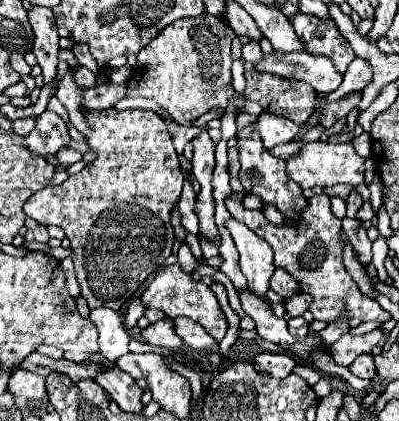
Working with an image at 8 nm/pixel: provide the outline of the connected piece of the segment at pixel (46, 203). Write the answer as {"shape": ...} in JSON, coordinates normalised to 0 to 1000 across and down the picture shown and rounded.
{"shape":[[[173,169],[153,197],[148,197],[148,211],[143,211],[143,235],[163,249],[168,268],[173,268],[173,283],[178,292],[193,302],[193,311],[203,311],[213,321],[213,335],[223,344],[223,354],[243,368],[228,387],[213,392],[213,401],[203,401],[193,416],[173,416],[168,430],[158,430],[153,439],[138,439],[138,444],[113,444],[103,449],[98,458],[83,458],[83,468],[73,468],[73,477],[58,487],[58,501],[68,506],[68,515],[83,515],[93,520],[98,530],[108,534],[143,534],[163,549],[163,558],[173,563],[178,572],[178,591],[183,591],[183,625],[188,625],[188,648],[193,648],[193,667],[198,667],[198,682],[203,682],[203,696],[208,705],[218,710],[223,729],[248,729],[248,724],[263,724],[263,729],[278,729],[283,739],[293,739],[318,710],[328,710],[348,677],[383,648],[393,644],[409,620],[429,606],[429,587],[434,587],[434,539],[429,539],[429,496],[444,487],[449,468],[454,468],[454,444],[459,444],[459,411],[454,411],[454,392],[449,392],[449,373],[439,363],[439,349],[434,349],[434,325],[424,321],[419,311],[419,292],[383,264],[358,264],[358,259],[333,259],[333,264],[293,264],[293,259],[258,259],[256,264],[221,264],[203,266],[206,214],[188,202],[183,183],[178,183],[183,169]]]}

